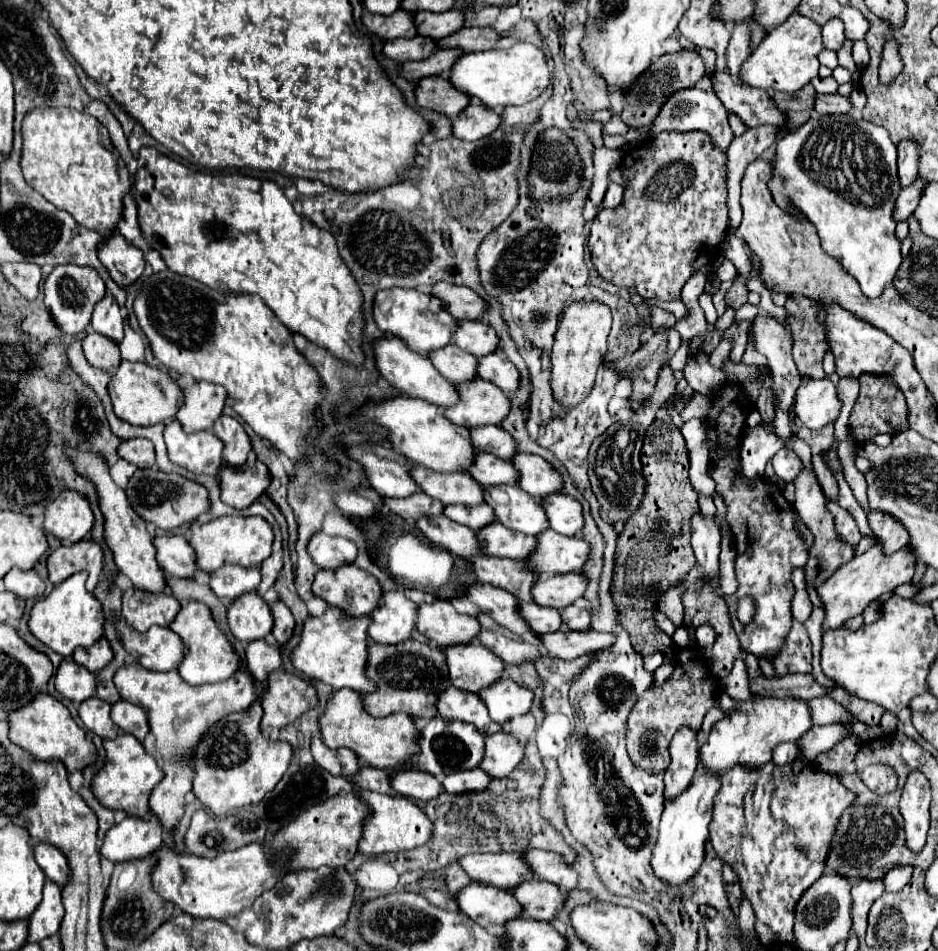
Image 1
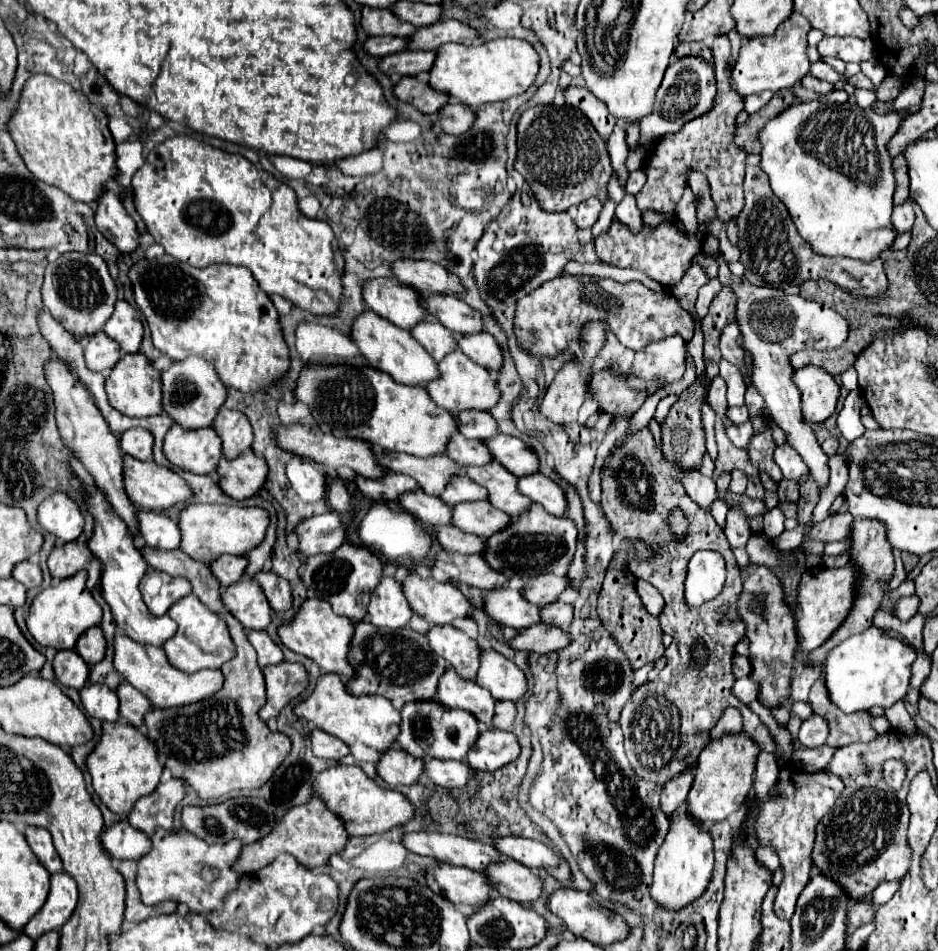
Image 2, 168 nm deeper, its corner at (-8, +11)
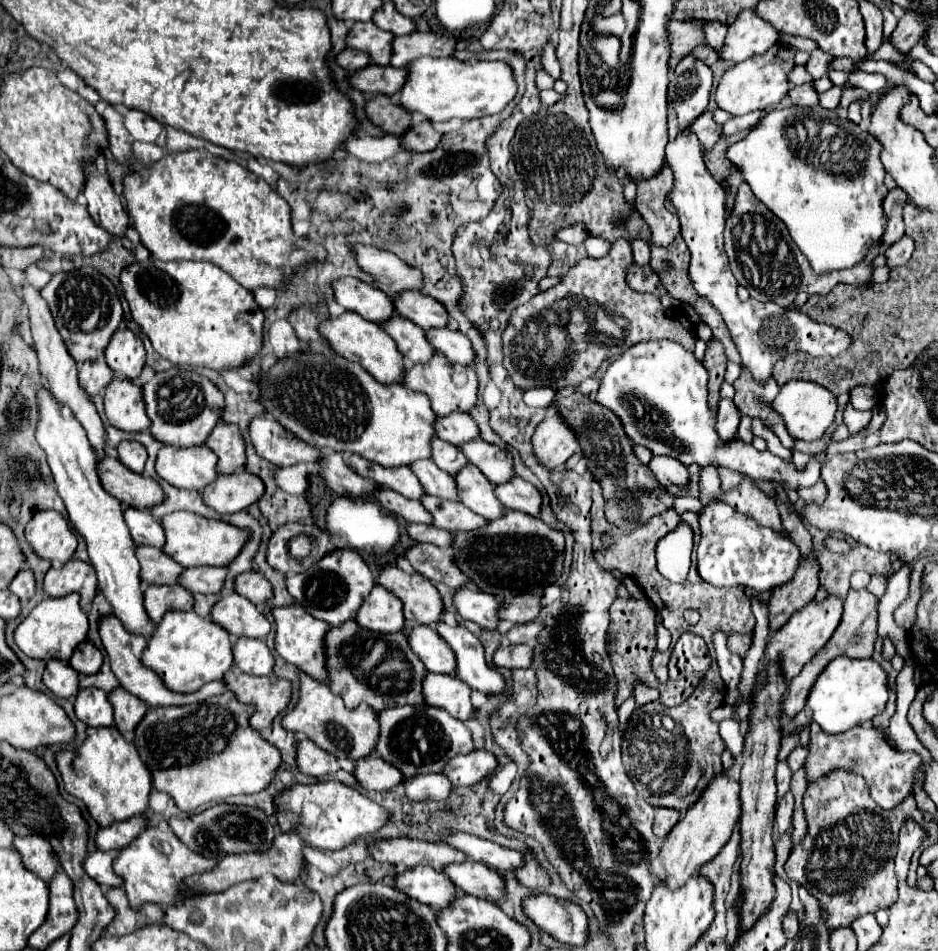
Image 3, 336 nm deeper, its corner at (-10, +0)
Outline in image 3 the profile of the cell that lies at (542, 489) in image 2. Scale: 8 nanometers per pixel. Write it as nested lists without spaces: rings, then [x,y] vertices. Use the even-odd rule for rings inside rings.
[[[512,476],[506,484],[498,484],[494,488],[494,494],[506,508],[520,510],[530,516],[540,516],[540,492],[520,476]]]

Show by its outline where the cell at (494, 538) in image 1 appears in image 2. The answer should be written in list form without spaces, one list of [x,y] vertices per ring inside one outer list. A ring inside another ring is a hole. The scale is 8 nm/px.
[[[476,501],[476,503],[460,503],[452,507],[454,513],[454,525],[466,533],[478,535],[482,539],[492,537],[492,533],[500,533],[500,529],[506,529],[512,525],[512,517],[508,513],[488,505],[488,501]]]

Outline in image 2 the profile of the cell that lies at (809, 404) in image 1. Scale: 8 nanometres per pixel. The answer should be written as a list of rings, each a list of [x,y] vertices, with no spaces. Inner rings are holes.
[[[808,365],[794,373],[794,383],[802,393],[802,413],[806,423],[822,423],[834,413],[840,387],[830,373]]]

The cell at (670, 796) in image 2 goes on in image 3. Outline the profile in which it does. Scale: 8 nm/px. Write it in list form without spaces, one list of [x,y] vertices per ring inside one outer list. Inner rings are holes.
[[[658,808],[658,810],[656,810],[654,824],[652,824],[654,834],[656,834],[658,838],[666,838],[668,832],[670,832],[670,828],[674,828],[674,824],[678,822],[678,818],[680,818],[680,812],[678,812],[678,810]]]

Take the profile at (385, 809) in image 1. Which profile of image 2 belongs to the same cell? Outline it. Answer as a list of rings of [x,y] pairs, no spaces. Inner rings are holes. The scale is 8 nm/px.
[[[340,763],[340,765],[326,769],[314,781],[314,791],[328,805],[330,811],[334,811],[336,815],[340,815],[346,821],[346,831],[352,837],[386,833],[392,827],[408,823],[410,817],[416,815],[416,809],[414,809],[412,801],[408,801],[408,797],[404,797],[400,791],[380,787],[358,765]]]

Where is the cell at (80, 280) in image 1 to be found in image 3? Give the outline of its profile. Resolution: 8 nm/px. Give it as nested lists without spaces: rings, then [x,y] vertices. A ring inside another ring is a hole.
[[[60,272],[42,288],[42,298],[48,302],[54,316],[56,328],[76,364],[86,360],[94,362],[104,356],[106,344],[120,328],[122,322],[122,304],[114,284],[100,272]]]

